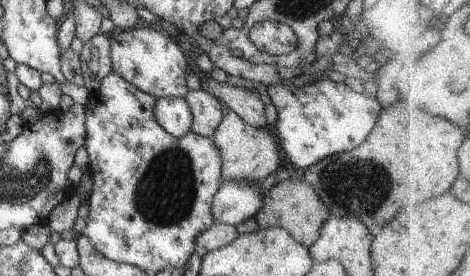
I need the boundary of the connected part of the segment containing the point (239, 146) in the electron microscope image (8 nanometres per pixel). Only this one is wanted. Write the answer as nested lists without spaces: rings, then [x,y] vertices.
[[[227,111],[212,137],[218,153],[222,157],[222,181],[246,181],[261,183],[281,167],[280,151],[277,139],[272,137],[265,128],[256,129],[248,125],[236,113]]]

